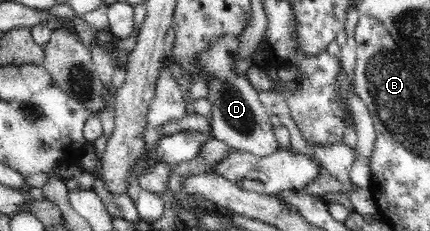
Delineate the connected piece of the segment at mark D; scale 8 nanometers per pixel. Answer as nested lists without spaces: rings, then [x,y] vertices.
[[[229,35],[214,39],[200,59],[198,77],[212,78],[207,99],[212,105],[213,138],[224,142],[234,150],[244,151],[256,157],[266,157],[281,148],[274,134],[275,127],[270,120],[271,116],[266,113],[260,102],[258,90],[252,86],[251,74],[244,76],[234,72],[238,42],[237,37]]]

